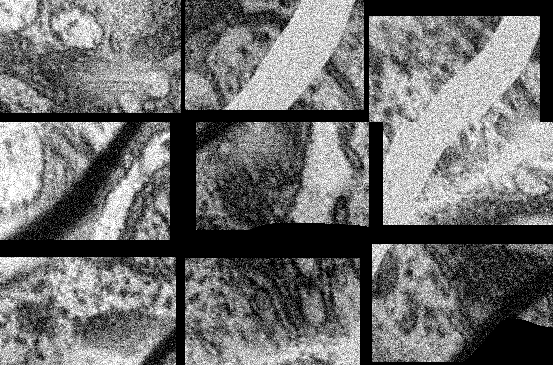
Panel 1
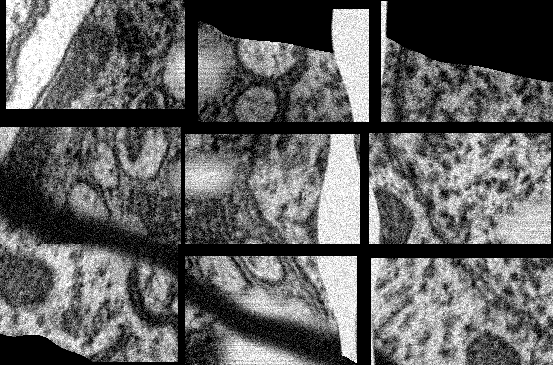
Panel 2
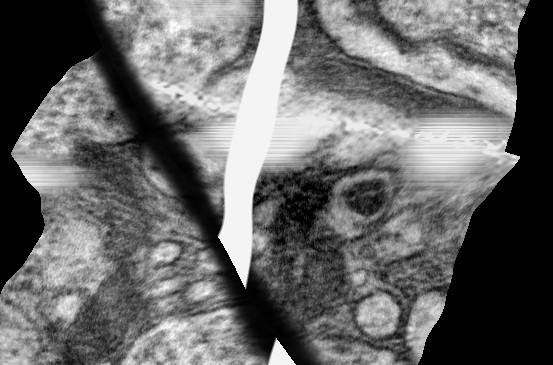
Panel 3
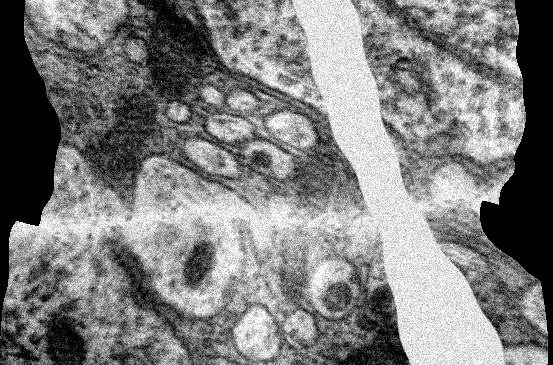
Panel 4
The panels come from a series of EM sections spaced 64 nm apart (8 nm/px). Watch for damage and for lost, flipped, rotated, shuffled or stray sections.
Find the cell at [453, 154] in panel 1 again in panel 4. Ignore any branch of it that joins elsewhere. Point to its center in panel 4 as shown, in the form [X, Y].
[212, 159]

